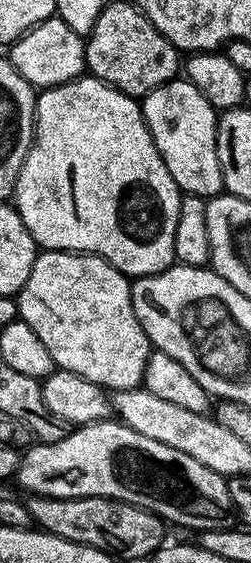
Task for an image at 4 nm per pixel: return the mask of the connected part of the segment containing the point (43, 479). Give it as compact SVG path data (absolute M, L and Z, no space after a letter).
M117 419L71 428L64 439L59 441L34 443L27 453L23 452L19 456L17 481L20 488L27 489L27 494L36 497L64 500L73 497L109 497L124 504L138 505L170 525L183 525L186 529L192 529L191 531L221 526L225 522L222 520L232 513L227 478L212 471L212 467L204 467L204 463L192 459L192 455L184 455L184 451L176 451L176 447L156 443L156 439L148 439L148 435L132 431L132 427Z

